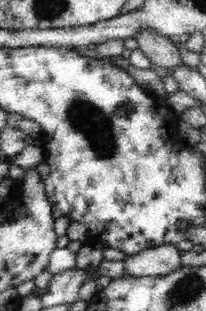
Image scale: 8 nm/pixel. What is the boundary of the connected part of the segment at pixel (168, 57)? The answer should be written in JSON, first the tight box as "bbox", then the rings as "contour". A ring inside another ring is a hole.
{"bbox":[134,28,182,74],"contour":[[[140,28],[134,36],[139,44],[139,49],[148,57],[152,65],[161,67],[166,74],[182,66],[182,49],[175,45],[176,40],[166,35],[160,35],[156,28]]]}

